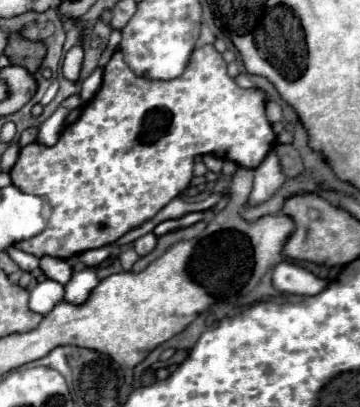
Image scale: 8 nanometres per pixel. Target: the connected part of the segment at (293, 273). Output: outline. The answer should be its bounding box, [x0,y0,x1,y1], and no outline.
[273,261,327,297]

